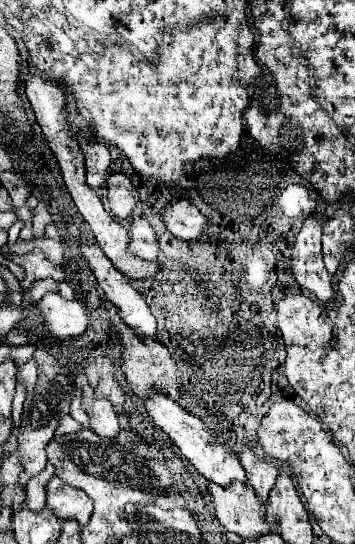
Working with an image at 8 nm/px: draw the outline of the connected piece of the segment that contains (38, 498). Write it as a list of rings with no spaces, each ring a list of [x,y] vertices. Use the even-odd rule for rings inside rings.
[[[46,464],[46,468],[42,472],[38,472],[36,476],[30,478],[28,486],[26,486],[26,506],[34,512],[46,508],[46,482],[54,476],[54,466]]]

